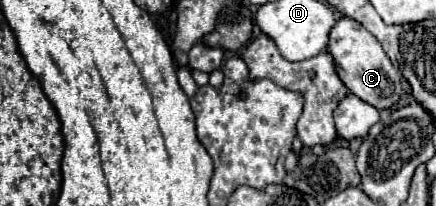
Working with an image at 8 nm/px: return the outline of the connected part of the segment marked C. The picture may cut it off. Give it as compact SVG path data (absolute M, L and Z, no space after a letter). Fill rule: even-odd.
M339 18L337 24L333 26L333 32L329 34L329 52L335 58L335 66L341 82L349 88L351 94L359 96L363 102L379 110L391 108L399 102L403 94L401 74L391 64L389 56L383 52L379 40L371 32L367 32L359 22L355 22L353 18Z

